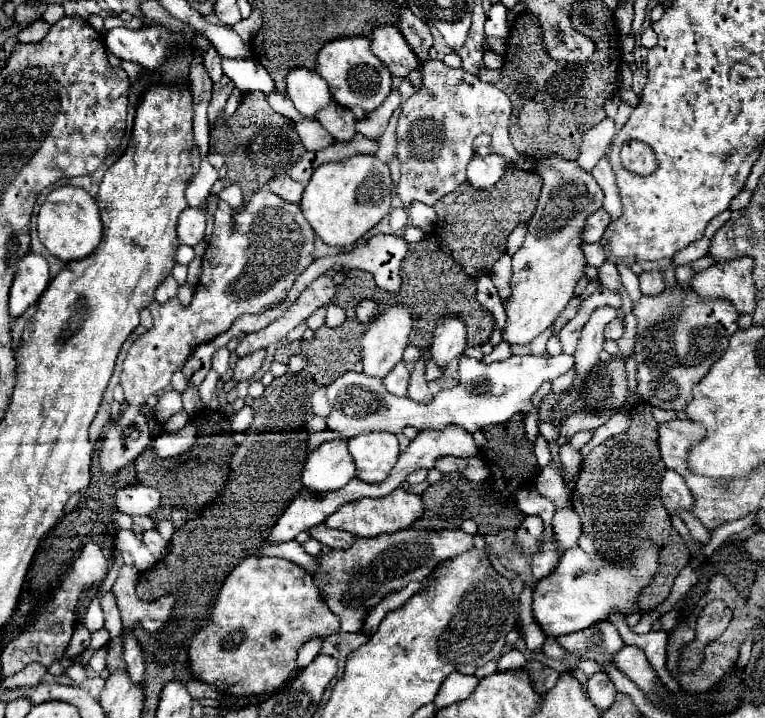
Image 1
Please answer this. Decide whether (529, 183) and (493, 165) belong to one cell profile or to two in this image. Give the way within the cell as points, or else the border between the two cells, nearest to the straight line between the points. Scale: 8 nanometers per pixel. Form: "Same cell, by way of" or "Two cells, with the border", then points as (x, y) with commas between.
Two cells, with the border (466, 181), (473, 188), (476, 189), (487, 189), (493, 187), (504, 176), (504, 173), (508, 168), (508, 164)

